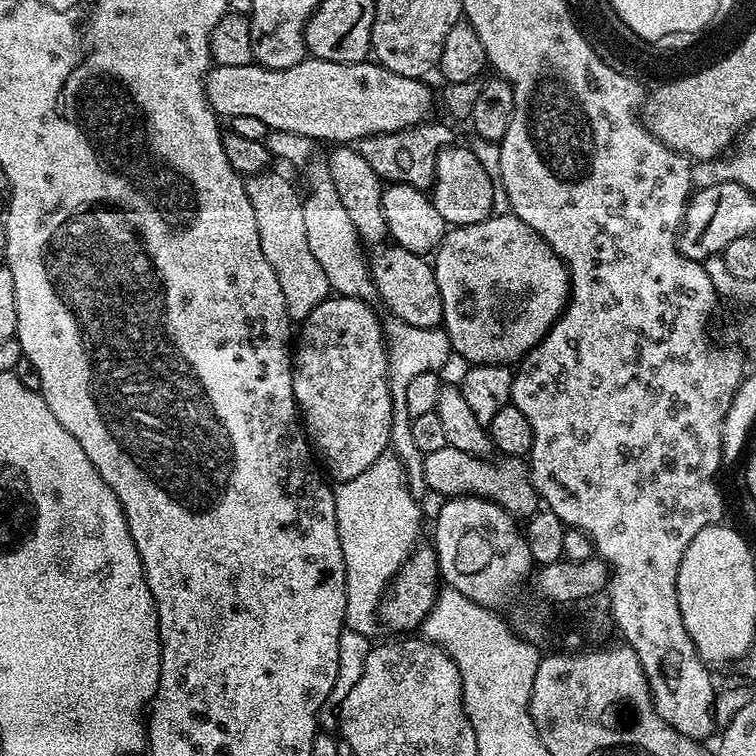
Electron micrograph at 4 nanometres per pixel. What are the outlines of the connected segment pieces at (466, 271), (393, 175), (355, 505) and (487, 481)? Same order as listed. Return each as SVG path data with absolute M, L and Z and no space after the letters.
M493 214L482 222L474 222L470 226L462 226L461 228L453 227L451 230L445 231L444 241L434 253L434 267L438 278L438 290L442 298L442 310L444 311L442 327L448 333L453 353L457 357L460 355L462 359L468 360L469 365L502 364L512 366L523 360L525 354L552 329L553 322L564 313L564 307L567 306L570 299L568 268L563 260L558 258L558 254L554 254L552 247L538 233L530 230L530 226L526 226L526 222L522 222L517 216L511 214Z
M425 122L413 128L403 128L397 132L383 132L377 136L367 136L355 141L356 151L370 162L370 167L388 184L405 184L415 188L431 189L436 183L436 156L443 148L453 147L456 136L444 124Z
M392 454L380 456L358 478L343 481L335 494L338 542L342 542L342 558L346 562L346 627L338 638L338 678L334 678L328 703L318 713L319 727L330 733L337 731L338 710L346 702L346 694L366 670L366 654L370 654L374 644L364 636L378 627L378 601L417 547L421 507L410 494L404 467Z
M446 446L441 450L425 453L423 465L425 467L426 482L431 493L438 493L442 498L454 496L478 496L486 497L498 505L502 505L506 511L517 518L527 518L538 510L538 497L536 489L532 485L529 465L519 457L503 457L498 459L485 458L465 454L462 450Z

